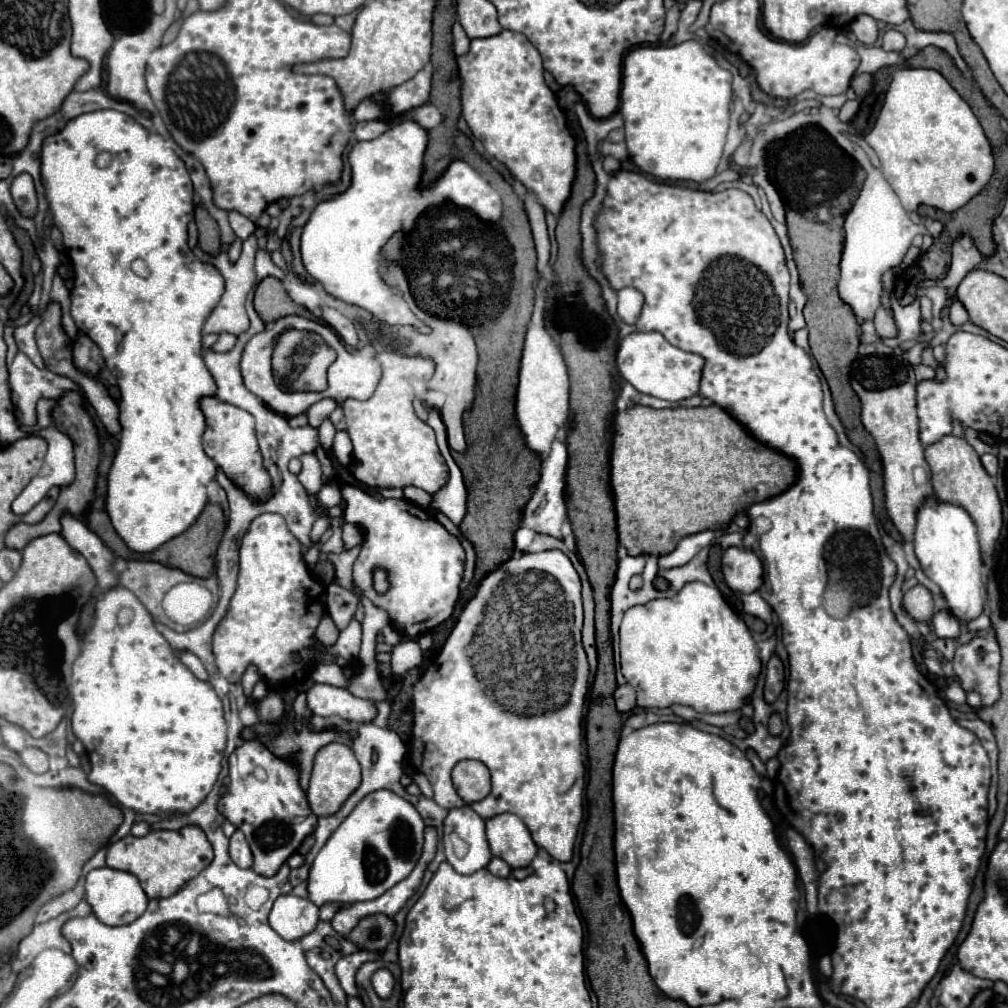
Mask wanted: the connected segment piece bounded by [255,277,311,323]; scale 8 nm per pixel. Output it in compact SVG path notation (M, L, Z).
M267 277L259 283L259 287L255 291L255 311L259 313L259 317L265 323L277 321L287 315L311 317L311 313L305 307L291 301L287 291L283 289L283 283L275 277Z

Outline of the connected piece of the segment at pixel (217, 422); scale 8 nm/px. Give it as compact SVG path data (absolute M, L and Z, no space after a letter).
M217 397L201 399L201 409L207 419L207 429L203 435L203 451L209 455L215 465L235 483L239 489L245 491L247 497L265 503L273 497L273 483L263 467L263 457L259 451L259 443L255 437L255 419L247 411L233 407L229 403L221 403Z

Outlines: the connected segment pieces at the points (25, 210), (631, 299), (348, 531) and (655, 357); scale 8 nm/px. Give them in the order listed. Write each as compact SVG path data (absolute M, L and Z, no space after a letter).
M17 175L17 179L13 179L13 185L11 185L11 195L13 195L13 201L15 201L21 215L35 217L37 195L35 195L31 175Z
M625 287L617 293L617 315L621 317L623 323L635 325L641 307L643 307L643 295L637 289Z
M345 523L343 525L343 541L345 541L345 549L351 549L355 545L361 545L363 531L357 525L353 525L353 523Z
M635 331L623 337L617 349L615 363L617 363L621 377L645 395L667 399L667 401L681 401L681 399L689 399L699 393L703 357L681 351L679 347L671 345L661 333Z

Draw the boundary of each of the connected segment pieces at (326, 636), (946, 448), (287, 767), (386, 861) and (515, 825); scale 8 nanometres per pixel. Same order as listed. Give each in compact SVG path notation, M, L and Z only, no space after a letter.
M325 615L325 619L321 619L315 637L317 637L319 643L323 643L325 647L331 647L331 645L337 641L339 631L337 631L337 627L333 627L333 621L329 619L329 615Z
M949 435L941 439L939 443L925 447L925 459L931 467L931 481L939 501L963 507L975 521L979 543L981 543L981 559L985 563L987 557L993 555L995 543L999 539L999 533L1003 527L1003 513L1001 513L1001 501L997 497L995 485L991 477L987 475L987 471L981 467L979 455L973 451L973 447L965 439Z
M245 741L229 757L229 779L231 785L221 797L219 811L243 831L253 851L253 869L259 875L273 875L317 827L317 817L309 811L305 791L299 787L297 767L277 759L259 741Z
M379 789L371 795L367 795L353 811L351 815L337 827L337 831L329 837L329 841L323 845L323 849L317 853L307 879L307 893L309 899L321 907L325 903L357 903L357 901L369 901L383 895L389 887L405 879L409 871L413 871L413 863L421 857L423 847L423 829L425 821L417 813L417 809L399 797L397 793L389 789Z
M501 813L487 819L485 831L493 855L507 861L513 869L529 865L537 853L537 845L531 839L529 829L513 813Z

